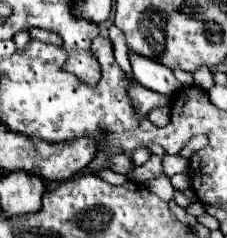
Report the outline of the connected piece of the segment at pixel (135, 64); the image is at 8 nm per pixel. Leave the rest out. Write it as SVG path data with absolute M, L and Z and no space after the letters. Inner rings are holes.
M132 50L128 52L130 64L132 64L132 72L134 78L148 90L172 96L174 92L178 92L182 88L182 84L174 78L172 70L162 66L160 62L154 62L150 58L142 58L138 54L134 54Z

